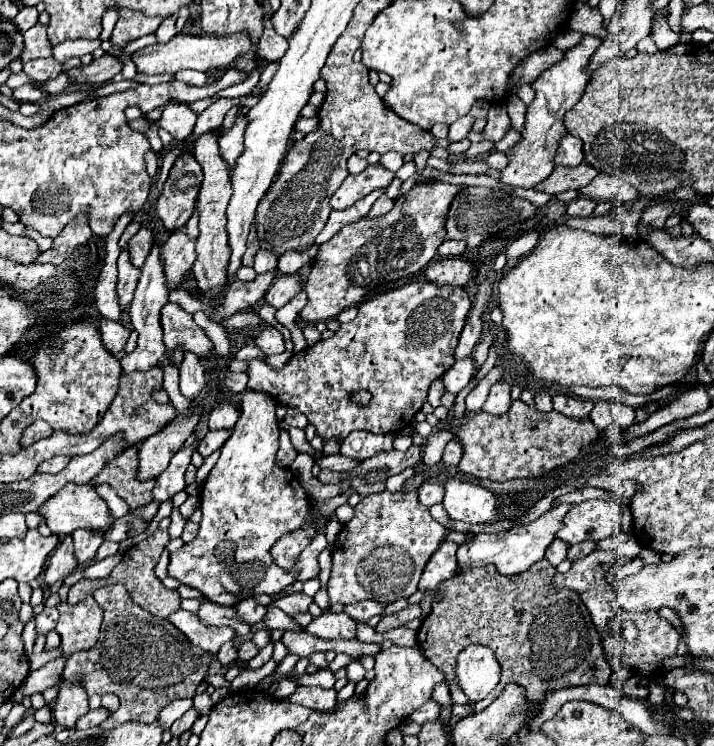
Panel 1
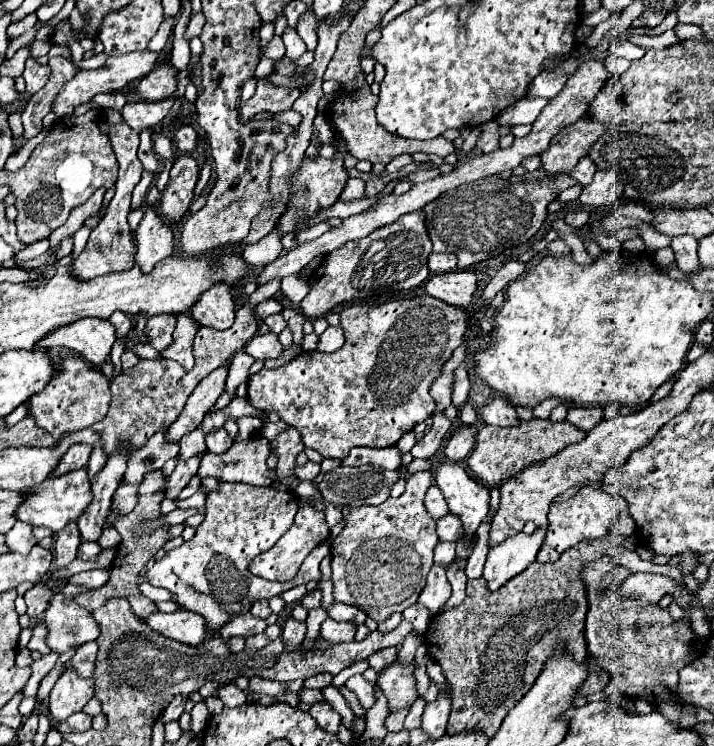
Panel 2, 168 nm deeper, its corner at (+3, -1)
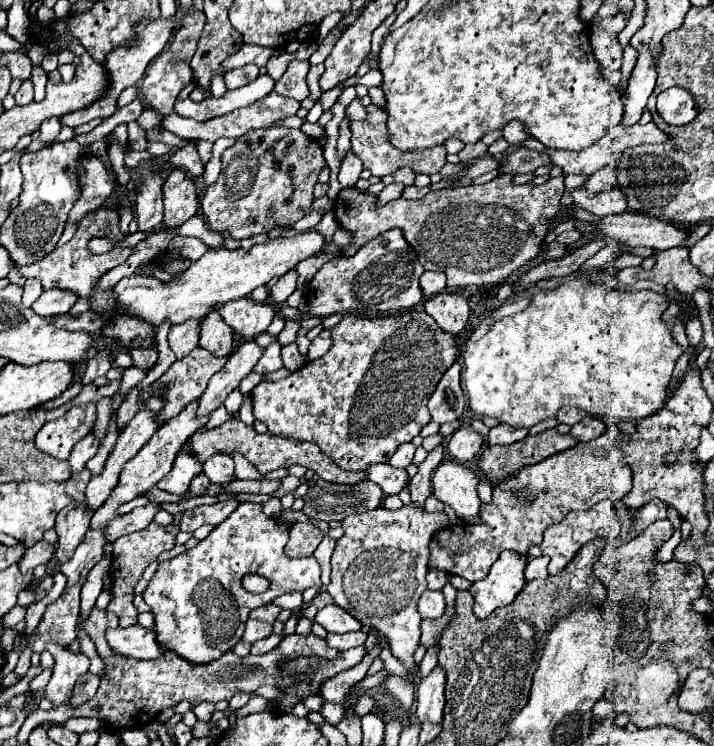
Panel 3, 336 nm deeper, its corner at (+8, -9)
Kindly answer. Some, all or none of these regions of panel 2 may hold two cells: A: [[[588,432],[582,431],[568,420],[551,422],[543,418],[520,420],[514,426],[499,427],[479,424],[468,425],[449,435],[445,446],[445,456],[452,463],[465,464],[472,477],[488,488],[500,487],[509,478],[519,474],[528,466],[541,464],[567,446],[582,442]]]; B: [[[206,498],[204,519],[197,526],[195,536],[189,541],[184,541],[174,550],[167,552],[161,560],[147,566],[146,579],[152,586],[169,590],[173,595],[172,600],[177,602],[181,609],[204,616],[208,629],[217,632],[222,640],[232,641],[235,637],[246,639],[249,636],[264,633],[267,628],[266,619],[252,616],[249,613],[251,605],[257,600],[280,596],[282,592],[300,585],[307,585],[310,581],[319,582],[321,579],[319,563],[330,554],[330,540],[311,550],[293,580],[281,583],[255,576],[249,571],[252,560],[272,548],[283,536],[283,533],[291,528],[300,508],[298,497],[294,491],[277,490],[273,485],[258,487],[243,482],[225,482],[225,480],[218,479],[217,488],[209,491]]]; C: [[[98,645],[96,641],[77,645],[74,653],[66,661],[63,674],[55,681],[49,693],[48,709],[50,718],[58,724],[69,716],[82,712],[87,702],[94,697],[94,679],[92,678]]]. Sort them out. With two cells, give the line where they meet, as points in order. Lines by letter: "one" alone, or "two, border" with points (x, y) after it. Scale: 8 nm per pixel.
A: two, border (478, 426), (472, 447), (464, 462)
B: two, border (248, 611), (238, 613), (227, 620), (217, 631)
C: two, border (64, 668), (72, 668), (82, 677), (91, 677)

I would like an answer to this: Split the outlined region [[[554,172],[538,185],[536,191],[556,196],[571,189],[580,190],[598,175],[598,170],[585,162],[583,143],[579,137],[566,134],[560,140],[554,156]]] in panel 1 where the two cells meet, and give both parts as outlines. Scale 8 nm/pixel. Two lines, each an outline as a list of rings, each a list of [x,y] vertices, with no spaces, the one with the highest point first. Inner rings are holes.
[[[566,134],[560,140],[560,145],[557,147],[556,156],[554,156],[555,166],[562,165],[567,167],[577,167],[582,162],[585,162],[583,152],[583,143],[579,137]]]
[[[582,162],[577,167],[557,165],[554,167],[554,172],[534,186],[534,189],[556,196],[557,193],[571,189],[580,190],[581,187],[592,182],[598,173],[598,170],[587,165],[586,162]]]

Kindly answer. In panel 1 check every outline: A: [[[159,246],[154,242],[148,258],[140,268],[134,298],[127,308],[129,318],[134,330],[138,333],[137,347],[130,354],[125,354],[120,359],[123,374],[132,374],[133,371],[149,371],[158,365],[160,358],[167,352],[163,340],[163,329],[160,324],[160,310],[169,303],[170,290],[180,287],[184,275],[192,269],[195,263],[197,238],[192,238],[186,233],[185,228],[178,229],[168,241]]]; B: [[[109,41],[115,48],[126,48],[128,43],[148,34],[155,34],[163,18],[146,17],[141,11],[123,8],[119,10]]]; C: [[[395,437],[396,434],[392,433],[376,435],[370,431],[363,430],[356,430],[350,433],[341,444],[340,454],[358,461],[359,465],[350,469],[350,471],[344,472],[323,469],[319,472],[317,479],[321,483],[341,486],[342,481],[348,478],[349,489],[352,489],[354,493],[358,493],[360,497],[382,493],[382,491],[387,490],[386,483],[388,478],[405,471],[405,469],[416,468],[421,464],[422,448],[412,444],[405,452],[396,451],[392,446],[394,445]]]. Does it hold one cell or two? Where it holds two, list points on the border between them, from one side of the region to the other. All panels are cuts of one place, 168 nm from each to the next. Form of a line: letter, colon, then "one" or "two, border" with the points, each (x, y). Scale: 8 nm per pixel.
A: two, border (161, 246), (159, 249), (160, 262), (163, 266), (164, 282), (169, 290)
B: one
C: two, border (393, 450), (378, 451), (371, 457), (359, 462)

